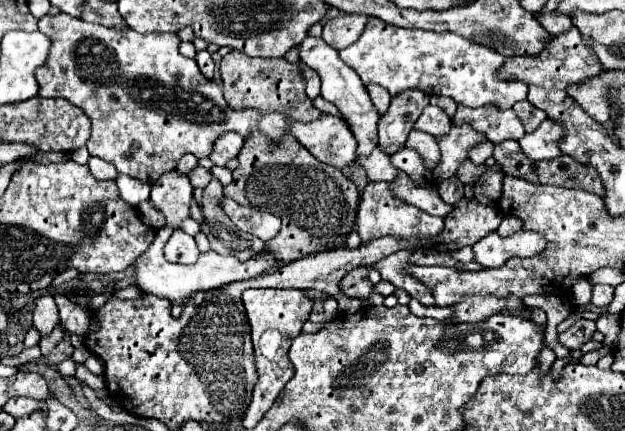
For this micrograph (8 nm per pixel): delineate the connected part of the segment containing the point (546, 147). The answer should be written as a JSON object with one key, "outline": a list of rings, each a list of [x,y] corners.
{"outline":[[[546,118],[538,130],[526,134],[520,140],[520,146],[524,148],[524,154],[530,160],[554,160],[562,156],[560,142],[564,138],[564,126],[560,122],[554,122]]]}

